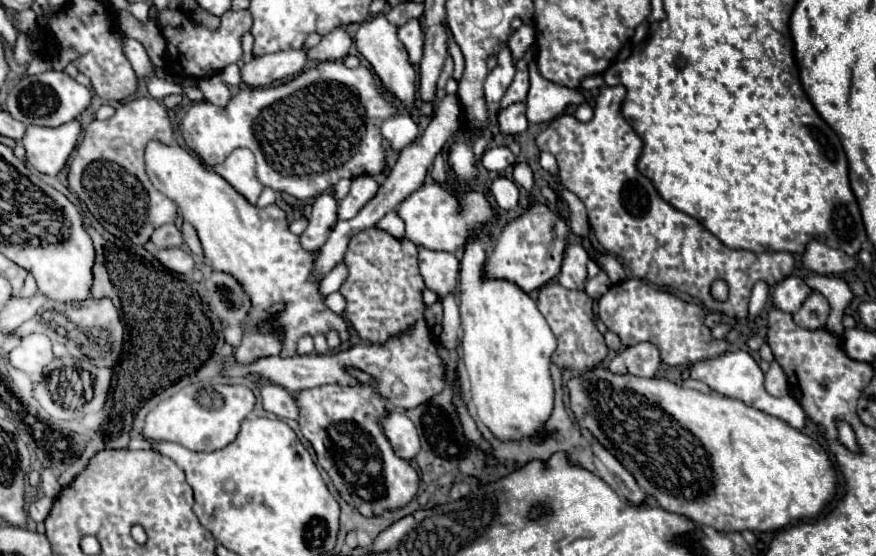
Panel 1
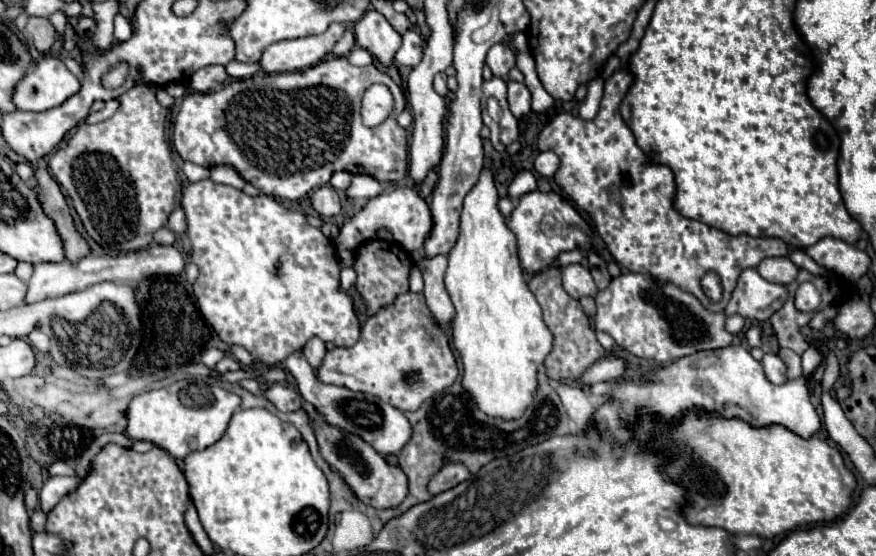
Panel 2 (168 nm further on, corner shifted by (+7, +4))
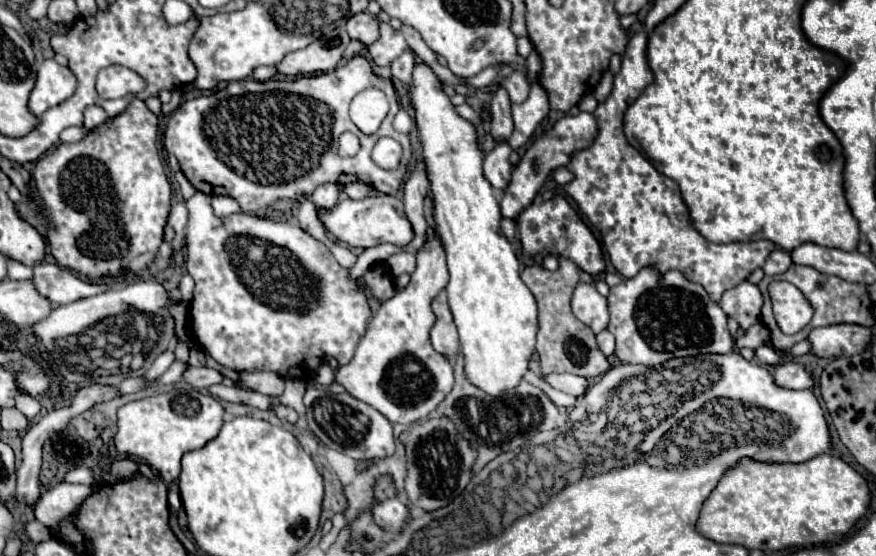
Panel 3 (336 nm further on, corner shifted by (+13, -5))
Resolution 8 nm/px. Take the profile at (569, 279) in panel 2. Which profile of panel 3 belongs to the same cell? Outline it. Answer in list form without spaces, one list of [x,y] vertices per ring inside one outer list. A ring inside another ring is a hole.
[[[578,284],[572,292],[572,312],[574,316],[590,326],[594,334],[602,332],[608,324],[608,304],[606,298],[598,294],[592,284]]]

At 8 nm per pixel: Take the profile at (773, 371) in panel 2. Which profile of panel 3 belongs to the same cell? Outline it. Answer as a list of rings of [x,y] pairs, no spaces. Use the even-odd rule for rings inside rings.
[[[798,362],[778,364],[772,370],[772,378],[774,378],[774,384],[780,388],[794,388],[794,390],[812,388],[812,376]]]

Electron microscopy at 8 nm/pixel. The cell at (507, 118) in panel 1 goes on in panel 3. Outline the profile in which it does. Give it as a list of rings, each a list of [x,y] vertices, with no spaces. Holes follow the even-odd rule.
[[[518,70],[512,72],[512,74],[504,80],[504,88],[506,88],[512,104],[522,104],[522,102],[528,98],[528,90],[530,90],[524,72],[518,72]]]

